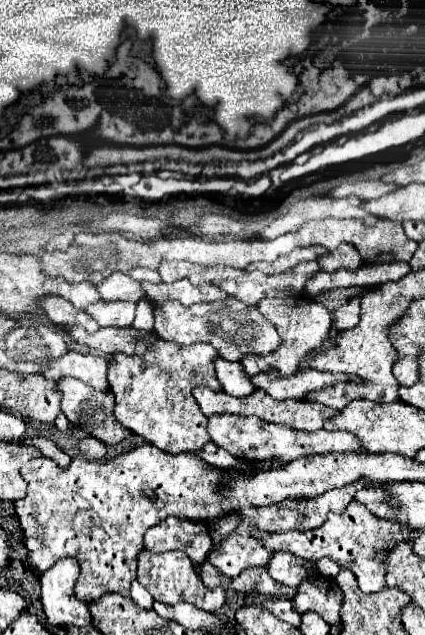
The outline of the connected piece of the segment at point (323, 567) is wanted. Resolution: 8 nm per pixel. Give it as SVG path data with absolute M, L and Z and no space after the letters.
M322 558L322 560L318 560L316 566L318 566L320 574L330 576L330 578L334 578L334 576L340 572L340 566L338 566L334 560L330 560L330 558Z

